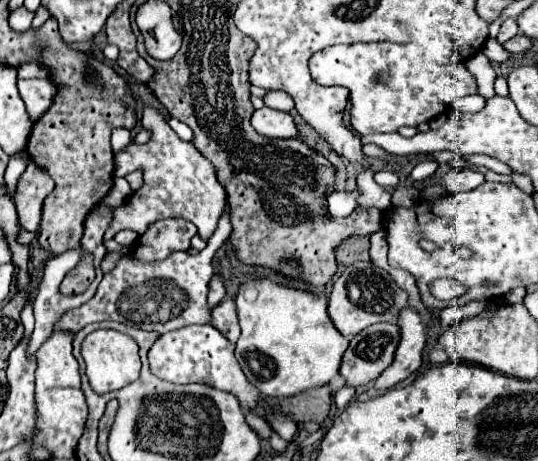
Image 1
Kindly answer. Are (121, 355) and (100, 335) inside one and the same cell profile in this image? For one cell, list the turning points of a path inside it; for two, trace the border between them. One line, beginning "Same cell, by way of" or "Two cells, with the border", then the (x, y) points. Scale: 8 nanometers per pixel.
Same cell, by way of (111, 345)

